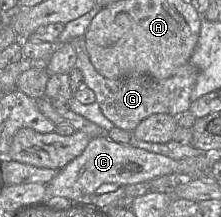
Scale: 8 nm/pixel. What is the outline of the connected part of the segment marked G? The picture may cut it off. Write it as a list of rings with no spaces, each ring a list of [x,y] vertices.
[[[85,37],[75,38],[69,43],[74,46],[77,54],[75,67],[82,72],[85,85],[94,91],[96,102],[99,104],[102,113],[115,126],[133,131],[143,119],[153,113],[167,113],[174,116],[189,110],[191,92],[198,76],[197,68],[190,62],[182,65],[173,76],[166,79],[156,79],[148,75],[108,79],[99,74],[92,65],[86,48]]]

